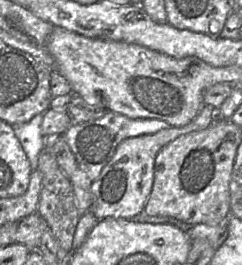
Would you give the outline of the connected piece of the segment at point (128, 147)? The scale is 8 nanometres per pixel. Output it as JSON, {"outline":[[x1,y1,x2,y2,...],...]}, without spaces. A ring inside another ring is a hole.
{"outline":[[204,104,196,117,185,126,170,126,153,134,144,134,124,139,114,155,103,167,98,178,92,182,93,203,88,212,98,220,105,218,132,219,144,210,151,193,154,179,154,165,157,153,177,137,203,130,210,125,214,108]]}

